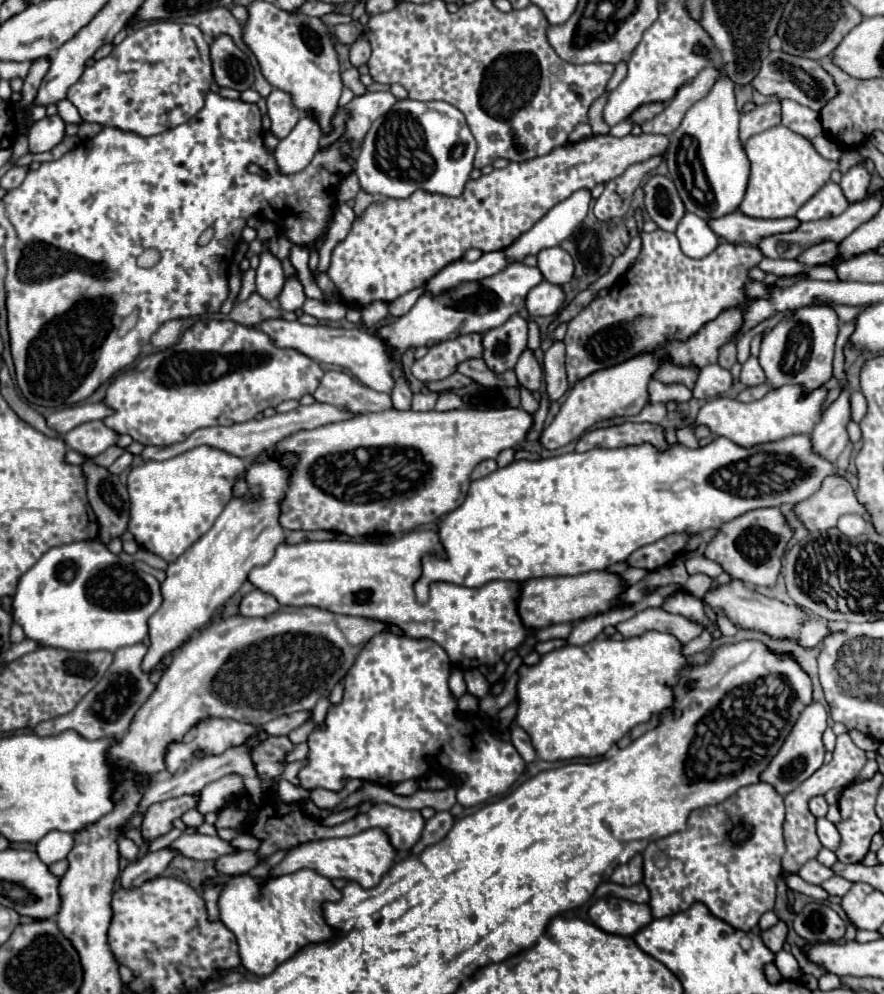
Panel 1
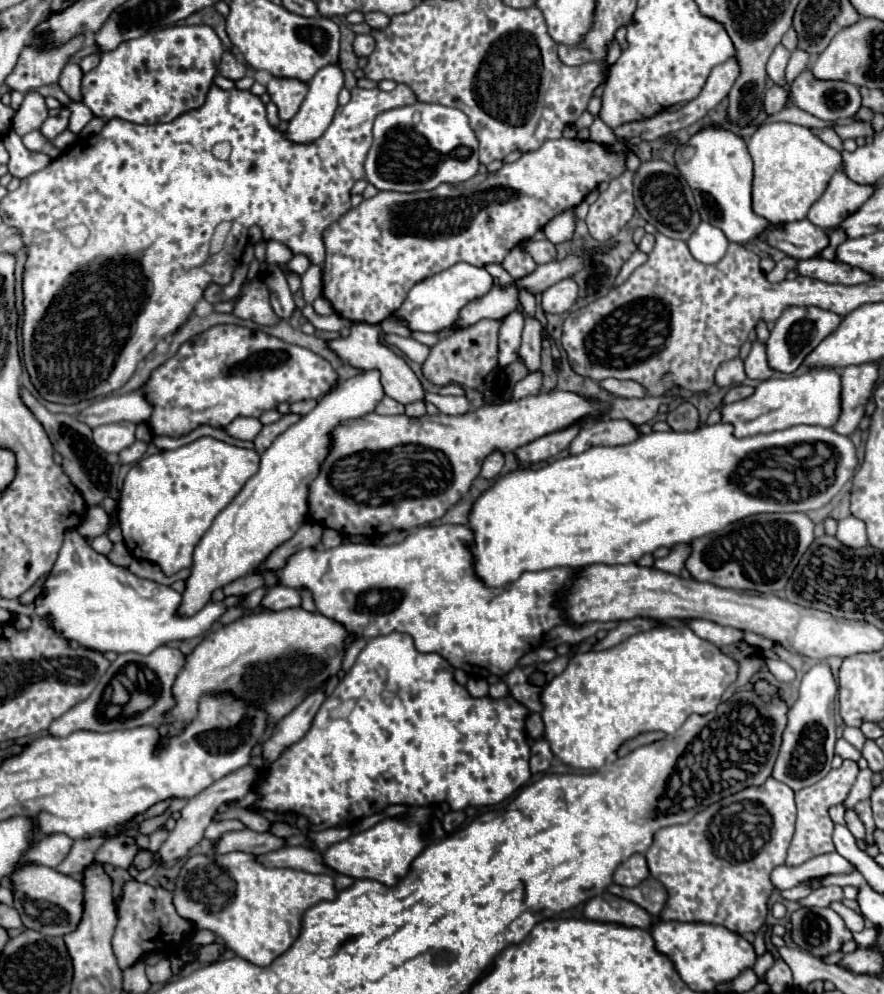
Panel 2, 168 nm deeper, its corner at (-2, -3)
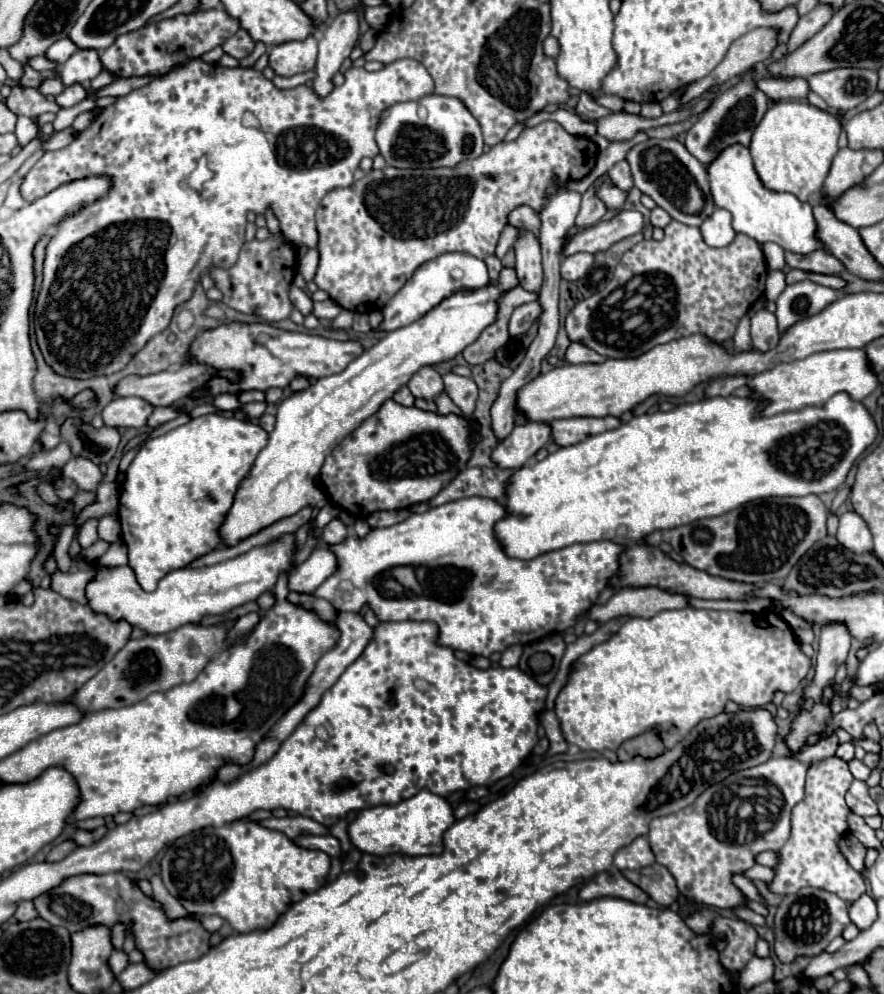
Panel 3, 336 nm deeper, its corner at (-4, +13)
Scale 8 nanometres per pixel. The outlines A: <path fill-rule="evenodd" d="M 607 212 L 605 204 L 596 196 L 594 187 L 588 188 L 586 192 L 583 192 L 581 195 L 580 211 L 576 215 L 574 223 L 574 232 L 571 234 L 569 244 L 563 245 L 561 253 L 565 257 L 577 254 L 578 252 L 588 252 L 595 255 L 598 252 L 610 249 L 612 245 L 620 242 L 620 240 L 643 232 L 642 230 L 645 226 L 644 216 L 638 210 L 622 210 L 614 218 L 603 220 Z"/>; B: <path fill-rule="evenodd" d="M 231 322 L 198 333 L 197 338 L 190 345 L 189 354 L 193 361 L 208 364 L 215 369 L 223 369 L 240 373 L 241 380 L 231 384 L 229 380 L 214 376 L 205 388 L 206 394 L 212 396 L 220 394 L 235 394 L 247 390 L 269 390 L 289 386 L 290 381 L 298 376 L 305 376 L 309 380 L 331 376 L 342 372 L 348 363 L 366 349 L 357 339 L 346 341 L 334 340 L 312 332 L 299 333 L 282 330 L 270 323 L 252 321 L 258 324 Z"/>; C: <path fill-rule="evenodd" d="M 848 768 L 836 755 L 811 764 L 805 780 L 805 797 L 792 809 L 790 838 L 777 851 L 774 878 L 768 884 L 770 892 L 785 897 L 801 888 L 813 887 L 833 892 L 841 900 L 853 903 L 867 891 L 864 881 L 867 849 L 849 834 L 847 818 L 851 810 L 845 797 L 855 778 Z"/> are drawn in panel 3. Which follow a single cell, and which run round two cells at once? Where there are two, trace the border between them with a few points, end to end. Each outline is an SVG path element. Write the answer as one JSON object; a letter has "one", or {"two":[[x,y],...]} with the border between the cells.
{"A":{"two":[[602,220],[588,226],[574,231]]},"B":"one","C":{"two":[[848,834],[845,834],[838,841],[840,851],[855,869],[864,873]]}}

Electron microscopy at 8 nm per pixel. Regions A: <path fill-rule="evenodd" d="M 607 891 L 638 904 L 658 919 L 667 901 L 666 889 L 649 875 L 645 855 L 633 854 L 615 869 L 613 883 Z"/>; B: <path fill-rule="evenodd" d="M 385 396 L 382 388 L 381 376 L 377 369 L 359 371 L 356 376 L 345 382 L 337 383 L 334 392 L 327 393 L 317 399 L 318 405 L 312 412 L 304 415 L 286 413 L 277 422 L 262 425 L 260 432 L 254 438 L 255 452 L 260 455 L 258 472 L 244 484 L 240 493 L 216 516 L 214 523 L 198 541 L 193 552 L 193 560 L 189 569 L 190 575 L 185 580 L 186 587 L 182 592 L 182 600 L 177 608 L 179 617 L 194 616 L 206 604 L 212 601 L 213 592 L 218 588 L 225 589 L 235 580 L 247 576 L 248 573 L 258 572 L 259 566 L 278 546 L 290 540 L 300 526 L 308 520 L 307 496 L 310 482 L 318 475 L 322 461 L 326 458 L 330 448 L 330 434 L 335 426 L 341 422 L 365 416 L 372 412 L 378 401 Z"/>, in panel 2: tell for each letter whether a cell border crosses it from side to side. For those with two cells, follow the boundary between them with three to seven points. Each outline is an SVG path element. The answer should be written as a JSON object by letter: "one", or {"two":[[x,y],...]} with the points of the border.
{"A":{"two":[[649,877],[633,886],[622,886],[613,883]]},"B":{"two":[[302,415],[283,431],[261,455]]}}

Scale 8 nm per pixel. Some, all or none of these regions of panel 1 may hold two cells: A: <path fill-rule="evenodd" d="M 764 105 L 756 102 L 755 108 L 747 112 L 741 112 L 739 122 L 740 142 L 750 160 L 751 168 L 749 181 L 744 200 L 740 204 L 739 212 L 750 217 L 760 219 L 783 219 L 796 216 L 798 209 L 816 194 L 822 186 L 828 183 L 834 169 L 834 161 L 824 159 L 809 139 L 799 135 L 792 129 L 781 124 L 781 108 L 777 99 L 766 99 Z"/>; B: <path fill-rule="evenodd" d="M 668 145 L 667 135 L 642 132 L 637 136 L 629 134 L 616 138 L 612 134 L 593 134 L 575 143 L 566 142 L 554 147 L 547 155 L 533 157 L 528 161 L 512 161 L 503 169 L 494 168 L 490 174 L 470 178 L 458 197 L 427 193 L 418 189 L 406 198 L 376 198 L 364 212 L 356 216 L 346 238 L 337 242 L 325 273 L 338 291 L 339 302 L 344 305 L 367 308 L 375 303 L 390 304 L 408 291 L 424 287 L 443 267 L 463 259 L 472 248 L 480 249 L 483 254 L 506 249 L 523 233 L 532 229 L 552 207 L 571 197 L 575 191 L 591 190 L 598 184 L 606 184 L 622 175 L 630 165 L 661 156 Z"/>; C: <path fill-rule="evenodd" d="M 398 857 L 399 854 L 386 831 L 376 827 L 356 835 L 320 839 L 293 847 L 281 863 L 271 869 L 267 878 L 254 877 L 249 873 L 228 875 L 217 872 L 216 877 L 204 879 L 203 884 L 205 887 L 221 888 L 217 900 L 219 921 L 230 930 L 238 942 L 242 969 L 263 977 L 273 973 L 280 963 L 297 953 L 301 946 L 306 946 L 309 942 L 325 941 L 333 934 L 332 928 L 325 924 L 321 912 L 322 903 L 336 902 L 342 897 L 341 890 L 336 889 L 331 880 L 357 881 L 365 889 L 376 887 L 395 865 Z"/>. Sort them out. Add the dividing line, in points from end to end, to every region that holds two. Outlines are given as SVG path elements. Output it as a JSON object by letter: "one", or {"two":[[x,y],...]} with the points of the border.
{"A":{"two":[[780,124],[775,124],[750,136],[743,143]]},"B":"one","C":{"two":[[267,878],[306,867],[331,879]]}}

